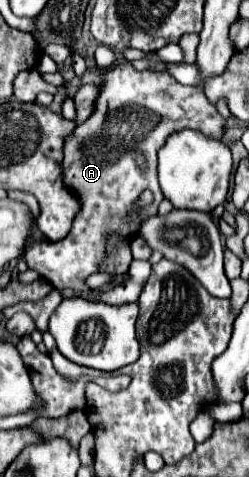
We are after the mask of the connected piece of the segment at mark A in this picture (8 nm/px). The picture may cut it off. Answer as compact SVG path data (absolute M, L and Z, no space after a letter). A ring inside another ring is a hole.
M129 61L115 65L103 79L93 115L77 125L73 135L65 139L65 183L81 197L83 207L75 217L69 237L55 243L33 243L25 251L29 269L39 271L55 289L75 289L89 301L95 301L99 291L91 291L85 285L85 279L91 273L97 273L105 259L105 235L111 231L121 237L135 237L139 221L157 213L157 205L163 199L157 181L157 151L165 145L167 137L181 129L201 129L201 133L211 135L213 139L221 139L225 133L225 119L221 119L201 87L185 87L167 73L135 71ZM139 149L147 155L149 167L145 171L137 169L133 159ZM145 189L153 191L153 203L139 209L135 223L127 223L129 215L135 211L135 201Z

